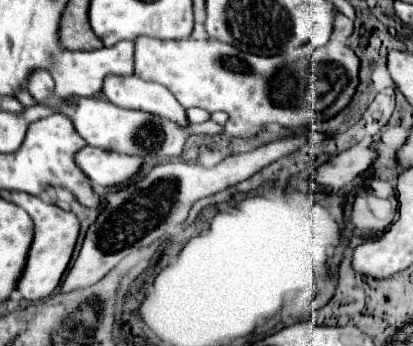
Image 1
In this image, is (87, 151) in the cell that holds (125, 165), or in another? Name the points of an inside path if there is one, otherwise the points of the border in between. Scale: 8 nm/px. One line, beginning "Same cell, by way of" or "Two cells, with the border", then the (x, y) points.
Same cell, by way of (88, 163)

